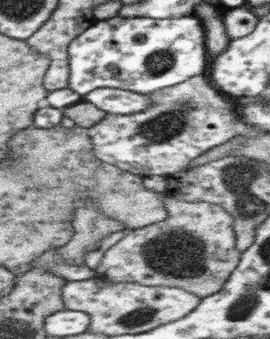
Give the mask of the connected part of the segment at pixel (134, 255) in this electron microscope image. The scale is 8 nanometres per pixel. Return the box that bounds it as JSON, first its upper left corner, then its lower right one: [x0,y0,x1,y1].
[94,193,244,298]

